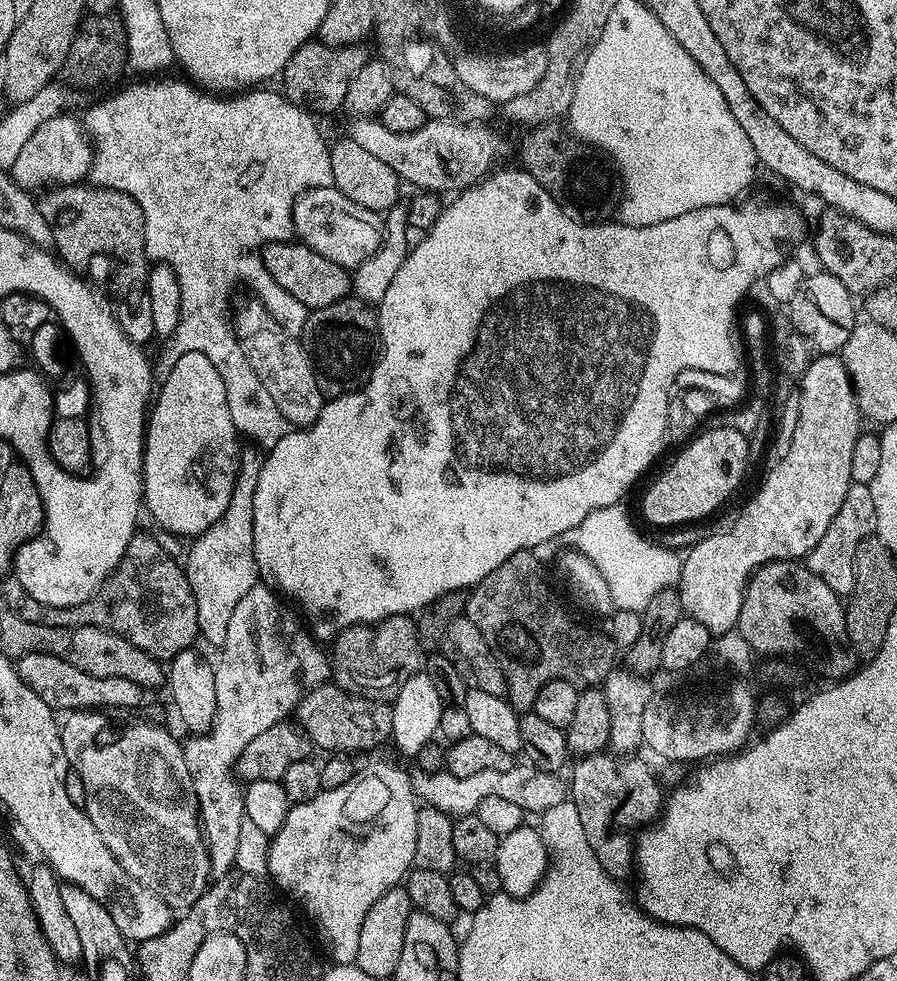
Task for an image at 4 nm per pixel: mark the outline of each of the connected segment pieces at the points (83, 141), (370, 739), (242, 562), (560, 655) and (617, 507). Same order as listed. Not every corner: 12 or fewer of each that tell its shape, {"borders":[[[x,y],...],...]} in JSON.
{"borders":[[[72,114],[22,146],[10,175],[25,190],[81,183],[92,142]],[[334,682],[305,691],[295,723],[328,754],[392,739],[391,703]],[[244,446],[226,514],[191,541],[199,635],[223,645],[257,587],[254,490],[261,449]],[[535,551],[467,593],[520,714],[546,682],[600,686],[607,631],[556,601]],[[620,504],[570,539],[606,578],[613,605],[643,613],[682,560],[651,544]]]}

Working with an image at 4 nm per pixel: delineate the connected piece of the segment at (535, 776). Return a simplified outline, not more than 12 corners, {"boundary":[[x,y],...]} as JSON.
{"boundary":[[527,762],[454,778],[417,771],[412,790],[453,818],[482,798],[542,814],[566,798],[566,780]]}

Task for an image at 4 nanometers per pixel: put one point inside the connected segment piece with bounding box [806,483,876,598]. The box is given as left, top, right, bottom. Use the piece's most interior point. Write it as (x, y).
(833, 558)

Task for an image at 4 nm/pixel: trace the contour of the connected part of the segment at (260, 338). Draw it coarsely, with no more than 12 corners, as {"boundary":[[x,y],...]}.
{"boundary":[[259,300],[234,331],[289,425],[314,423],[326,397],[309,349]]}

